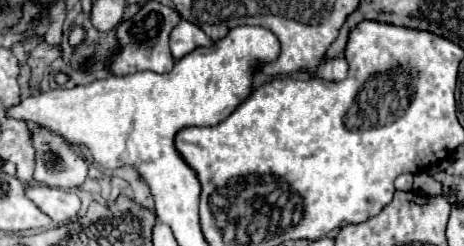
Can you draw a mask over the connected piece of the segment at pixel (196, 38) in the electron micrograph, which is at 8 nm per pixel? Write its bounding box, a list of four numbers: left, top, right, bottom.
[170,21,212,59]

